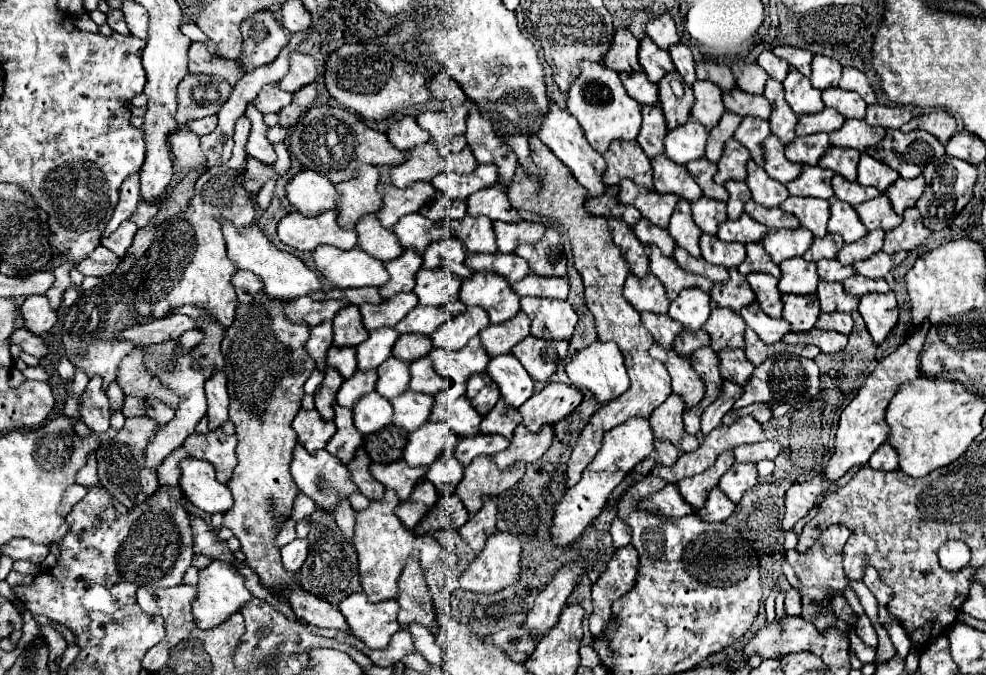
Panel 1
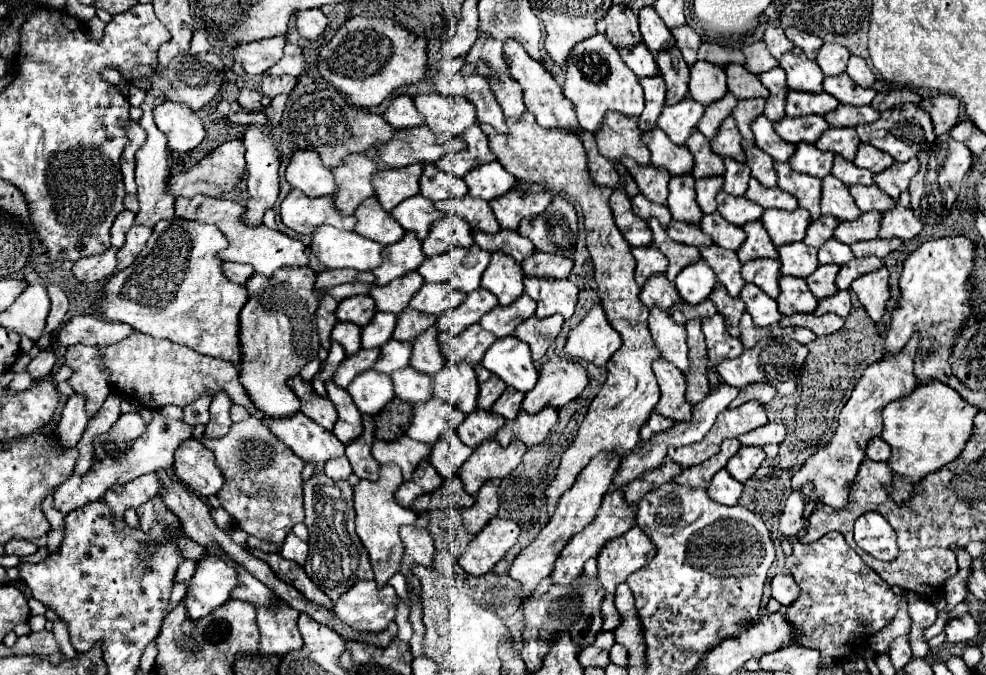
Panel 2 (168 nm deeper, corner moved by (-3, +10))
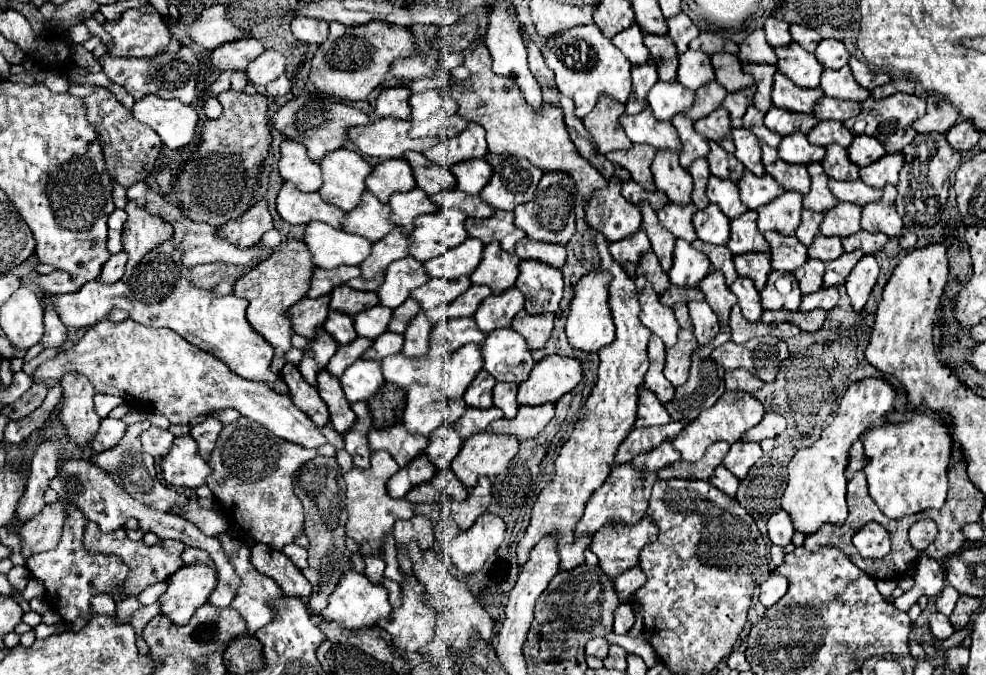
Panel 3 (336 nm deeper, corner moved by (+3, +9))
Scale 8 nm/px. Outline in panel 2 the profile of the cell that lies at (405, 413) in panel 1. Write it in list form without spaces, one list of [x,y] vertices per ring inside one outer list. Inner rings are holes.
[[[412,366],[394,372],[390,378],[394,382],[394,392],[402,402],[414,406],[432,398],[432,378],[416,372]]]

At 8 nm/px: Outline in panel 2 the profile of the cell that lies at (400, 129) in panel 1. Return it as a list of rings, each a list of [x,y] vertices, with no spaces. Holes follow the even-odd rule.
[[[396,96],[388,110],[382,116],[394,130],[404,130],[404,128],[416,128],[424,124],[424,118],[418,114],[414,100],[410,96]]]

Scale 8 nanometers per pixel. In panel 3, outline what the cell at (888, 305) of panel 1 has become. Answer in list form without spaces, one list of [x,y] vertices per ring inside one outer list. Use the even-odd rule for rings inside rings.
[[[864,255],[854,265],[850,275],[846,277],[844,287],[846,287],[848,297],[852,299],[852,307],[856,311],[860,311],[864,307],[864,303],[868,301],[870,291],[872,291],[872,287],[876,283],[876,277],[878,277],[878,263],[876,263],[874,255]]]

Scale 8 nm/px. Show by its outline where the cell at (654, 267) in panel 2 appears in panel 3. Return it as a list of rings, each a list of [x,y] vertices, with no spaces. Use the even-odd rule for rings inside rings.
[[[638,229],[638,233],[634,233],[634,235],[630,235],[622,241],[614,241],[614,243],[608,245],[608,251],[610,251],[612,259],[622,265],[622,269],[626,271],[626,275],[630,279],[636,277],[638,259],[648,249],[650,249],[650,241],[648,241],[648,237],[642,229]]]

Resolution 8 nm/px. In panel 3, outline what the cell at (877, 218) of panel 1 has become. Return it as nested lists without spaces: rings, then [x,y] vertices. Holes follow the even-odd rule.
[[[830,179],[828,181],[830,191],[834,193],[834,197],[838,201],[848,201],[848,203],[856,203],[856,205],[866,205],[870,201],[874,201],[876,197],[882,195],[880,189],[868,187],[864,181],[836,181]]]

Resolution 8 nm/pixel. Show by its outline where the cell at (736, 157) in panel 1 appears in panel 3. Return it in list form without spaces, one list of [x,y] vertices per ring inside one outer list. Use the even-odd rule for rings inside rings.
[[[718,107],[708,117],[702,117],[698,121],[694,121],[694,129],[698,133],[702,133],[706,139],[716,141],[728,153],[734,153],[734,143],[732,143],[732,135],[730,135],[730,131],[732,131],[730,115],[726,113],[726,109]]]

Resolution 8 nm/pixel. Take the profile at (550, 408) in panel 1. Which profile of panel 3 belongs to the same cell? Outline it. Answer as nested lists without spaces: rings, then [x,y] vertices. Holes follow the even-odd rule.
[[[546,355],[540,359],[530,377],[520,383],[520,405],[544,405],[556,403],[564,393],[574,389],[582,379],[582,365],[574,357]]]

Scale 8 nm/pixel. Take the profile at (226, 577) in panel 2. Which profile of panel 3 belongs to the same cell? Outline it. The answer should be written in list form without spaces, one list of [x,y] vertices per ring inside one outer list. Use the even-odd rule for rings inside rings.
[[[184,565],[168,579],[168,589],[158,599],[160,613],[174,625],[186,625],[194,611],[208,601],[216,581],[216,571],[208,565]]]

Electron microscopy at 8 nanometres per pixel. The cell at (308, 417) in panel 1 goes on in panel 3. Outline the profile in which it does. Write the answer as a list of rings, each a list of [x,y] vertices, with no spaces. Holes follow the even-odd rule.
[[[286,363],[284,369],[282,369],[282,377],[284,377],[286,385],[290,387],[290,399],[292,399],[292,403],[294,403],[302,413],[306,413],[318,427],[328,425],[330,413],[328,413],[326,403],[324,403],[322,397],[318,395],[316,387],[308,385],[308,383],[302,379],[302,375],[298,373],[298,367],[292,365],[292,363]]]

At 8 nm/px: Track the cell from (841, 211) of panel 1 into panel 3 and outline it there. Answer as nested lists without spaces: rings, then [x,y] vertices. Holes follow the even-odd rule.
[[[808,163],[808,173],[812,179],[812,187],[810,187],[810,193],[804,195],[804,199],[802,199],[804,207],[812,209],[816,213],[824,213],[826,209],[832,209],[838,203],[838,199],[828,189],[828,175],[824,173],[822,165]]]

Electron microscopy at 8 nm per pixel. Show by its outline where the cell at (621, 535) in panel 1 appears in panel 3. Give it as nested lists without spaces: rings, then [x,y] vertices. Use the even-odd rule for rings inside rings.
[[[664,439],[658,447],[632,459],[632,465],[642,471],[658,471],[666,465],[672,465],[680,459],[680,453],[672,447],[672,439]]]

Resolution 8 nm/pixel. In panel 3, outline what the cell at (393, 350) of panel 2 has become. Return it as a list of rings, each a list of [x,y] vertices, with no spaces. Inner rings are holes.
[[[382,333],[374,343],[372,347],[364,353],[368,359],[374,359],[374,361],[382,361],[384,357],[388,355],[394,355],[394,353],[400,353],[402,351],[402,345],[404,345],[404,335],[398,335],[398,333]]]

